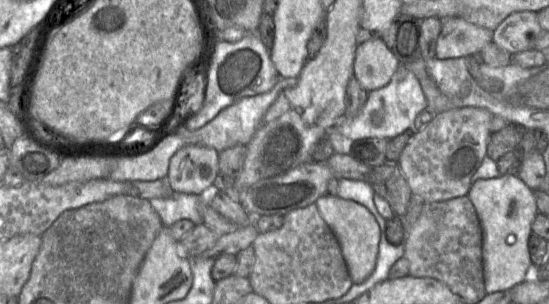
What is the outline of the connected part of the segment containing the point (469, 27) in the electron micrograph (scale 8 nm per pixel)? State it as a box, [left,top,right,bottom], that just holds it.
[435,17,493,60]

